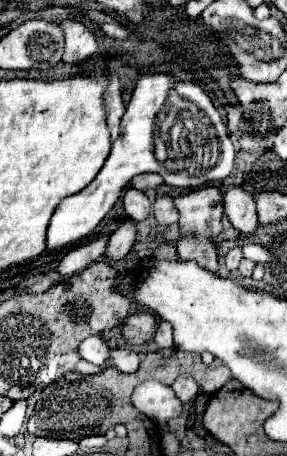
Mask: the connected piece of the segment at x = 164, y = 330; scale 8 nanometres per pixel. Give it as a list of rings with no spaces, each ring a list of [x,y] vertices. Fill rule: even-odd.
[[[159,322],[153,340],[159,348],[173,348],[173,328],[171,328],[171,324],[169,322]]]

